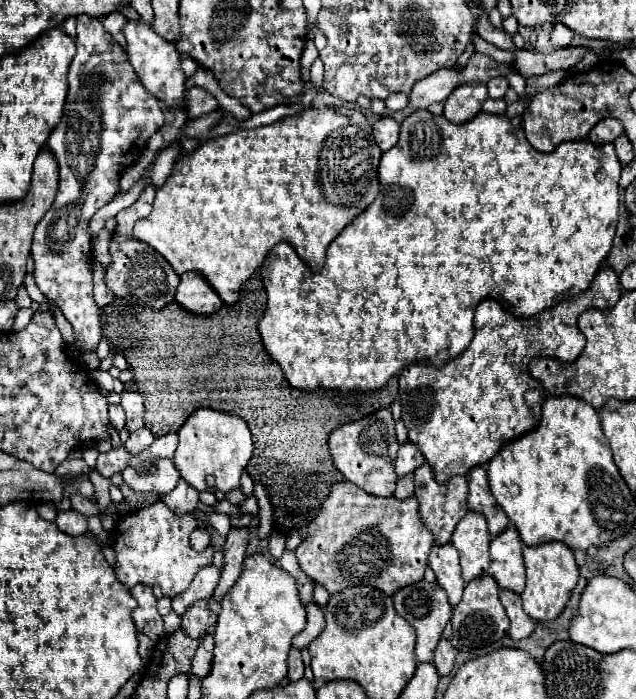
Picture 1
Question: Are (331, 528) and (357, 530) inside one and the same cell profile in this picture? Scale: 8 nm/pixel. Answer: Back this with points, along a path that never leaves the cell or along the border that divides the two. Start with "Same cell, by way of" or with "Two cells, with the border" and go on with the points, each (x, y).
Same cell, by way of (344, 528)

